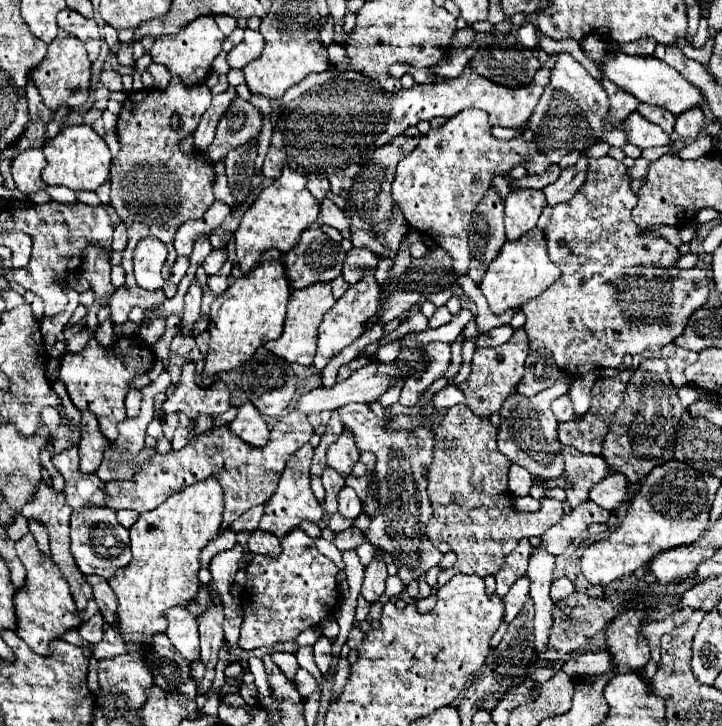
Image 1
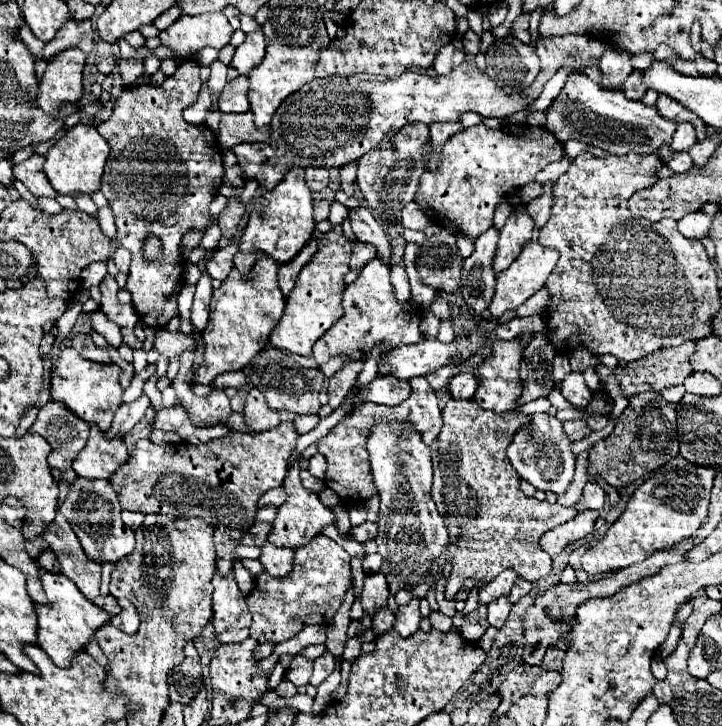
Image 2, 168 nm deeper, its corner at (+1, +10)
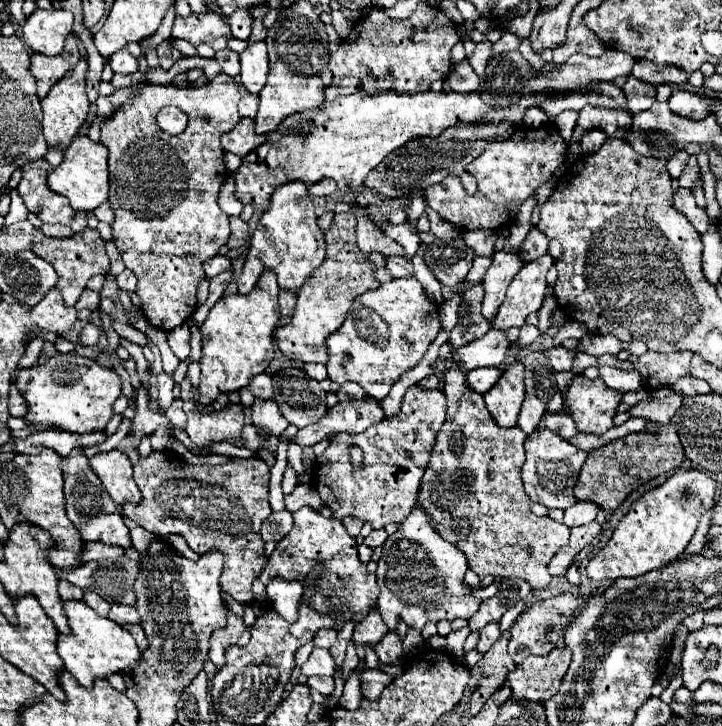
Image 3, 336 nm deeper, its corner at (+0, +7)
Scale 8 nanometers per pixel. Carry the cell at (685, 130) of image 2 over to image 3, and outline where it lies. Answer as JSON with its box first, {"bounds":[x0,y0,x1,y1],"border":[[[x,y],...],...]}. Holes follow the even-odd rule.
{"bounds":[668,151,688,179],"border":[[[680,151],[680,153],[676,153],[674,157],[670,157],[668,159],[668,173],[670,173],[670,177],[672,179],[678,179],[680,177],[680,173],[684,171],[684,167],[686,167],[686,161],[688,161],[688,153],[684,153],[684,151]]]}

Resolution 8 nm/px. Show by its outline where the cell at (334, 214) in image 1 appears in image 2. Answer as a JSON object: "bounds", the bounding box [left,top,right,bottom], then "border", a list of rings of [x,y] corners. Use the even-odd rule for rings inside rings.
{"bounds":[347,206,391,262],"border":[[[359,206],[359,208],[349,208],[347,220],[351,222],[351,228],[357,234],[357,238],[363,240],[363,242],[375,244],[377,246],[377,256],[389,262],[391,246],[389,246],[389,240],[387,240],[385,232],[383,232],[383,226],[375,220],[375,216],[367,208]]]}

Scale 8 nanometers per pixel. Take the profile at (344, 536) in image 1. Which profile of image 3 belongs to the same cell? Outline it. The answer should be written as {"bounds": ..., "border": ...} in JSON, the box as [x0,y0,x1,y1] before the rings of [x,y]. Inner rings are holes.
{"bounds":[364,529,386,547],"border":[[[376,529],[376,531],[372,531],[368,537],[364,537],[364,545],[368,545],[368,547],[380,547],[380,545],[384,545],[384,541],[386,541],[386,531],[384,529]]]}

